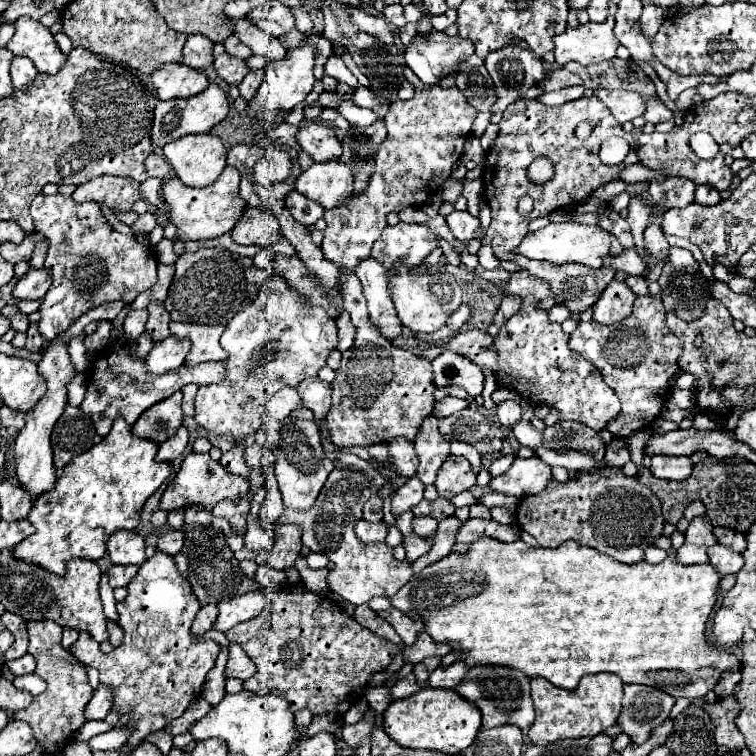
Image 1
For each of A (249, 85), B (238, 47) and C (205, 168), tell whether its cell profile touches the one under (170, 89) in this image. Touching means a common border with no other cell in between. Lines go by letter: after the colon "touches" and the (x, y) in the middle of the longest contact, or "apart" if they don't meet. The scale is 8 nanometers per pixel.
A: apart
B: apart
C: apart

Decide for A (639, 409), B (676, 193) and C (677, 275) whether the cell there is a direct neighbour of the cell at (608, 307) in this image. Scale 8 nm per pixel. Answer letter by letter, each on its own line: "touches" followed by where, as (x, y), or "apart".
A: touches (617, 321)
B: apart
C: apart

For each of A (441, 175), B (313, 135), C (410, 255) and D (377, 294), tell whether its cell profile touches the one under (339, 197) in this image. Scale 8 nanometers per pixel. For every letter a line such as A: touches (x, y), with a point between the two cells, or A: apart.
A: touches (340, 205)
B: touches (327, 161)
C: apart
D: apart

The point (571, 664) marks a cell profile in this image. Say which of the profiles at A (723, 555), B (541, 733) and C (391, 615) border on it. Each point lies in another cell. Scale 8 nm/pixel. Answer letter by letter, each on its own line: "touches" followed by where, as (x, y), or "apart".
A: touches (715, 568)
B: touches (579, 681)
C: touches (409, 615)

